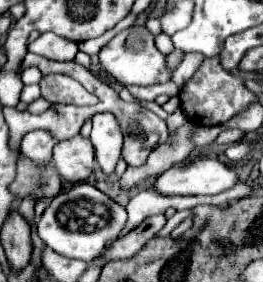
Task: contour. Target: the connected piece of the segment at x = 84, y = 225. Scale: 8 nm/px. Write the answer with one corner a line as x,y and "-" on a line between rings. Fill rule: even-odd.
82,182
54,196
50,206
38,220
38,236
48,248
52,248
54,252
66,258
92,262
104,252
108,242
120,236
120,232
126,226
126,220
128,220
128,214
124,206
114,202
110,196
106,196
98,188

